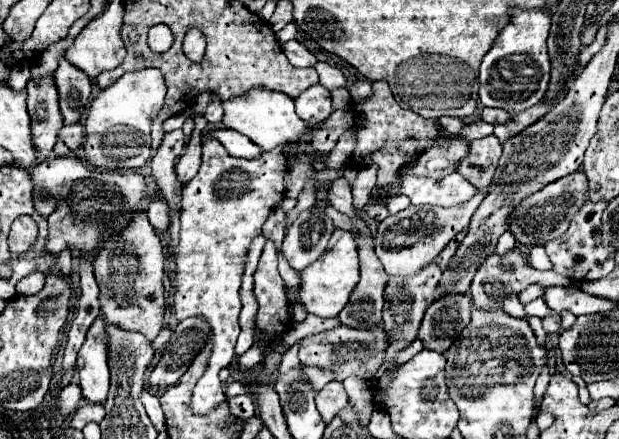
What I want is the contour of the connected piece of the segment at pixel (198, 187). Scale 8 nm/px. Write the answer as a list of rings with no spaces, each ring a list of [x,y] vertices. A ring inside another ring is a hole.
[[[209,139],[203,143],[203,163],[199,173],[183,185],[181,191],[181,231],[175,255],[175,317],[203,317],[213,331],[213,353],[209,369],[199,379],[193,391],[191,409],[199,415],[211,411],[225,401],[219,371],[235,357],[235,343],[239,335],[239,285],[247,247],[253,237],[261,235],[261,227],[269,211],[283,199],[283,177],[287,171],[287,157],[281,147],[273,151],[261,151],[257,159],[237,159],[227,149]]]

